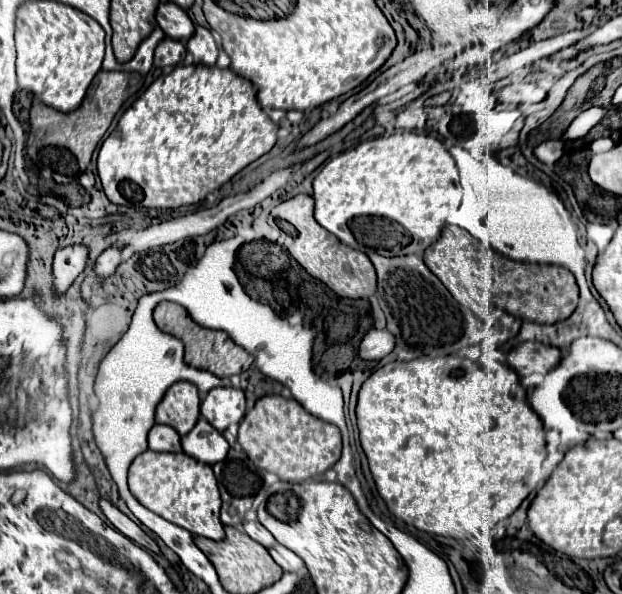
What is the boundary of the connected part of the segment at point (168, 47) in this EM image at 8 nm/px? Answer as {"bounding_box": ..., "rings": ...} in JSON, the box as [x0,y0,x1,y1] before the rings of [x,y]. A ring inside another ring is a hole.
{"bounding_box":[154,37,186,69],"rings":[[[164,37],[158,47],[156,47],[156,55],[154,55],[154,67],[162,69],[162,67],[168,67],[168,65],[180,65],[186,57],[186,47],[176,41],[176,39],[170,39],[170,37]]]}

